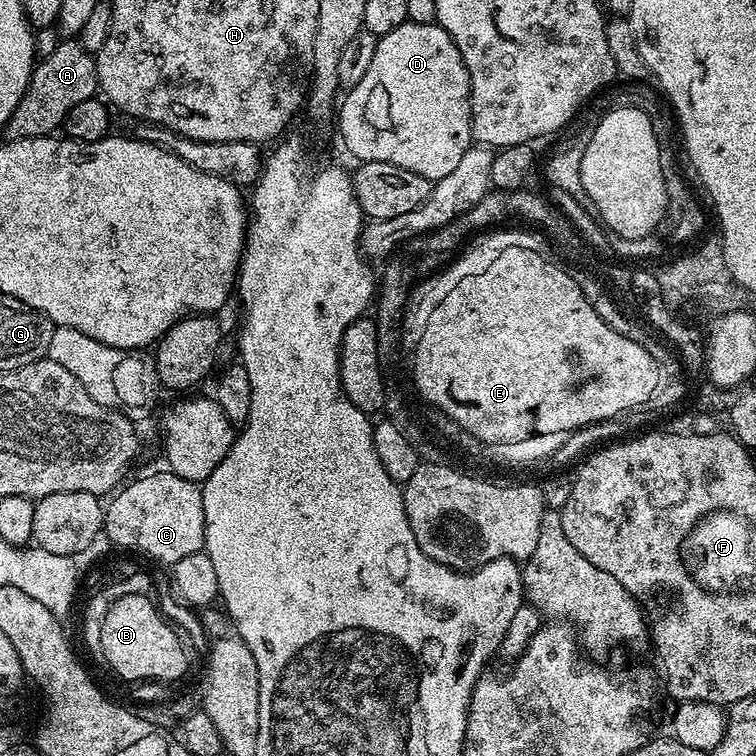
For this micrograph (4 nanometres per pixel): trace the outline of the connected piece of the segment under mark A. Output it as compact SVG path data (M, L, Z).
M64 38L61 44L41 59L32 69L32 77L28 83L22 102L14 110L10 122L2 130L8 140L21 140L35 136L51 136L63 125L66 114L70 114L78 102L86 102L97 95L96 58L87 52L76 38Z

